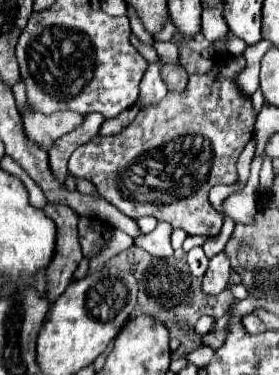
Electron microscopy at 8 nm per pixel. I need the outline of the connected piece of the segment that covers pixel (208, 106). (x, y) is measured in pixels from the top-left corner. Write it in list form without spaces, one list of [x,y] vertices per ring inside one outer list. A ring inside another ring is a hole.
[[[231,55],[229,59],[215,57],[215,67],[209,73],[191,75],[183,93],[167,93],[157,107],[139,109],[137,117],[121,133],[111,137],[97,135],[93,141],[77,147],[69,159],[69,173],[73,177],[91,181],[105,201],[113,203],[113,207],[131,219],[151,215],[157,221],[165,221],[171,227],[183,229],[187,235],[219,235],[223,227],[223,215],[211,207],[207,195],[217,183],[237,183],[237,157],[253,137],[253,125],[257,117],[251,99],[241,93],[235,83],[243,69],[243,55]],[[139,185],[153,191],[145,193],[143,201],[139,201]]]

